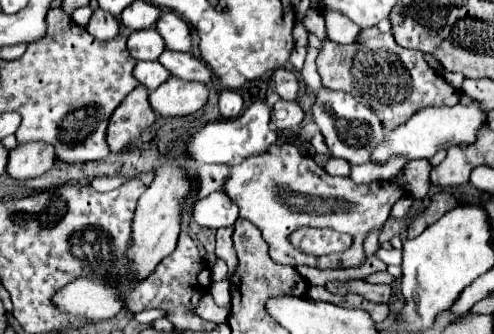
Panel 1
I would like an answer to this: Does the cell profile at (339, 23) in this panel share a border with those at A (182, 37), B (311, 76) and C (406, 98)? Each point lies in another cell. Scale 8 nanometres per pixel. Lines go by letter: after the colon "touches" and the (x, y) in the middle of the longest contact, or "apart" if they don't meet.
A: apart
B: apart
C: touches (344, 43)

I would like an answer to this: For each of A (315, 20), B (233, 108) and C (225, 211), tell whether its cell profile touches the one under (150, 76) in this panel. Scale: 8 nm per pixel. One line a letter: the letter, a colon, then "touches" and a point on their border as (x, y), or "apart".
A: apart
B: apart
C: apart

